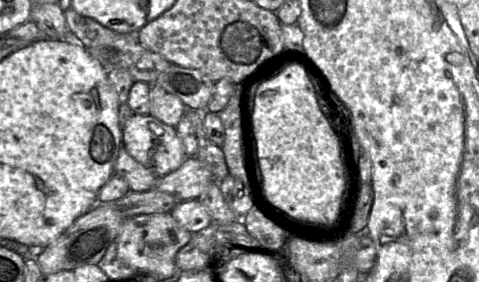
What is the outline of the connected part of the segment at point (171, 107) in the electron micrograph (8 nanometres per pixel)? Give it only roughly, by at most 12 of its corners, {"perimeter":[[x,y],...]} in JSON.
{"perimeter":[[151,84],[150,115],[175,128],[188,108],[179,97]]}

